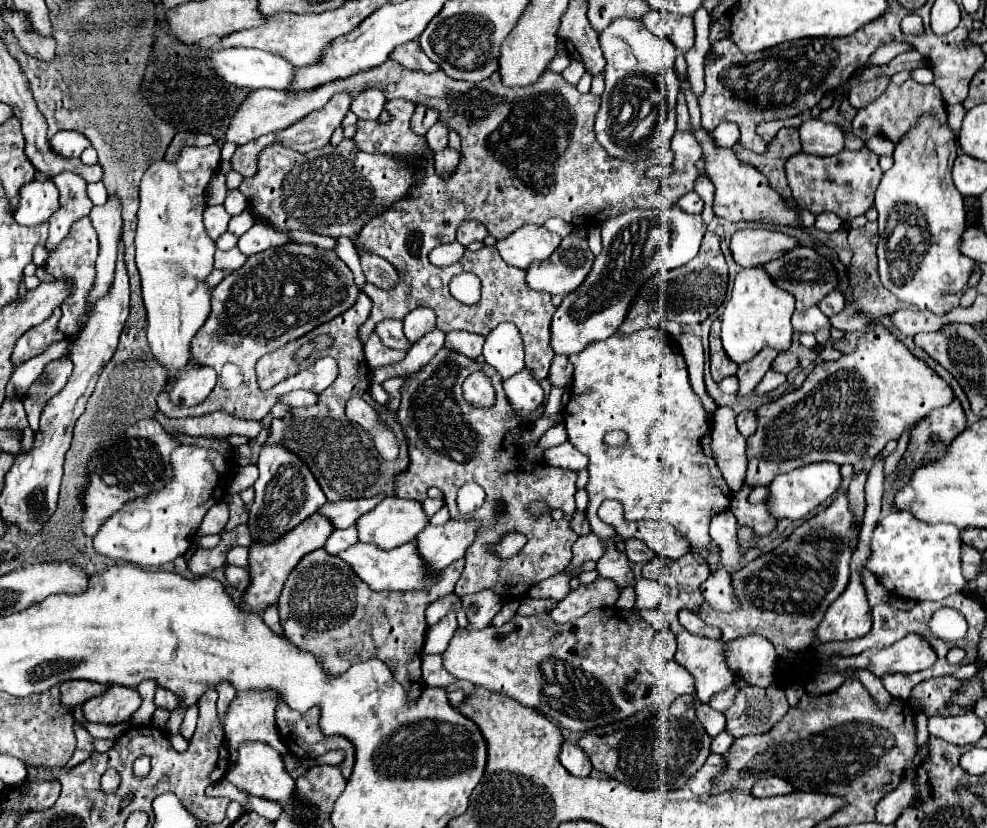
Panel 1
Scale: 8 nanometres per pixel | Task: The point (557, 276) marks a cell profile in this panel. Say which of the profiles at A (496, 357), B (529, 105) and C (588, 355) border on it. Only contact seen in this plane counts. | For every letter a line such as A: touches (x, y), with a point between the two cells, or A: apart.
A: apart
B: touches (532, 288)
C: apart

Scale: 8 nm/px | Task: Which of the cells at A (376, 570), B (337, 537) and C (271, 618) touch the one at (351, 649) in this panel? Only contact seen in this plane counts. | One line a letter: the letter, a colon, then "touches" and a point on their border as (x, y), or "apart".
A: touches (385, 589)
B: touches (328, 552)
C: touches (279, 620)

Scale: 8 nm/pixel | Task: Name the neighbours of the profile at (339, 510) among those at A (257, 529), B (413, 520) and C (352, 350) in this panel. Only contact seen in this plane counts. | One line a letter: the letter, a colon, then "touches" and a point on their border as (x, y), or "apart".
A: touches (319, 507)
B: touches (367, 511)
C: touches (355, 498)

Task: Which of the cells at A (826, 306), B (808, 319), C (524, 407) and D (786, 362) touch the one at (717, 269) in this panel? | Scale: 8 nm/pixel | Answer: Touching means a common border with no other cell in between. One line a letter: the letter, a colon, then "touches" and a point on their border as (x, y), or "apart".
A: apart
B: apart
C: apart
D: apart

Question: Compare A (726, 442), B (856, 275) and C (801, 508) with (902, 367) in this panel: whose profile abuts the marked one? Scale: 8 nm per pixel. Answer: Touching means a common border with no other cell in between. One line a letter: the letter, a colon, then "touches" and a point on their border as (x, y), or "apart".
A: touches (746, 459)
B: touches (869, 325)
C: touches (803, 466)

